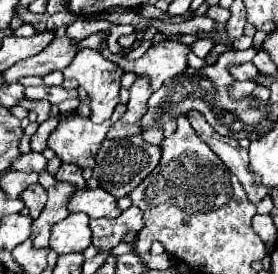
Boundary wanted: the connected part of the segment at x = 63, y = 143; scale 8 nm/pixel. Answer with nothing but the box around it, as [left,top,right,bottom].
[49,104,125,168]

